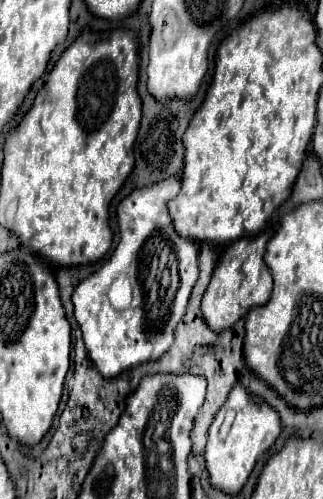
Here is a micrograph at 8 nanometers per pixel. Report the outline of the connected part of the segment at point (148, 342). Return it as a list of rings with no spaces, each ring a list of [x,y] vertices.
[[[168,179],[164,183],[134,189],[118,207],[120,241],[114,253],[96,273],[86,277],[72,295],[74,315],[80,323],[88,355],[106,379],[118,377],[122,371],[134,365],[160,359],[170,349],[176,325],[186,313],[188,297],[198,279],[198,245],[188,239],[180,239],[172,227],[166,203],[176,197],[178,191],[178,179]]]

